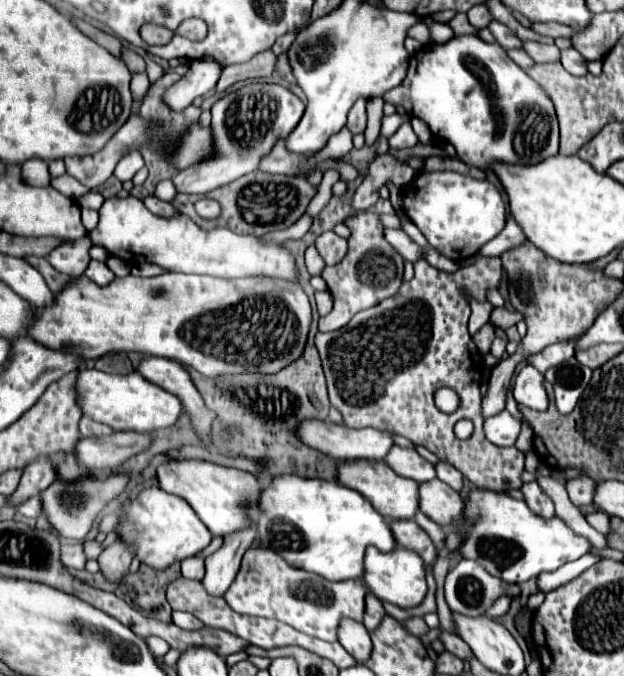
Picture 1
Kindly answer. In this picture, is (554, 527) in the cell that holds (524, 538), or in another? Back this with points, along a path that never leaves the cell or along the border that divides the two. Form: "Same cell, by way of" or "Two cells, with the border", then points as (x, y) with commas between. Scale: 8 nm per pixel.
Same cell, by way of (541, 538)

